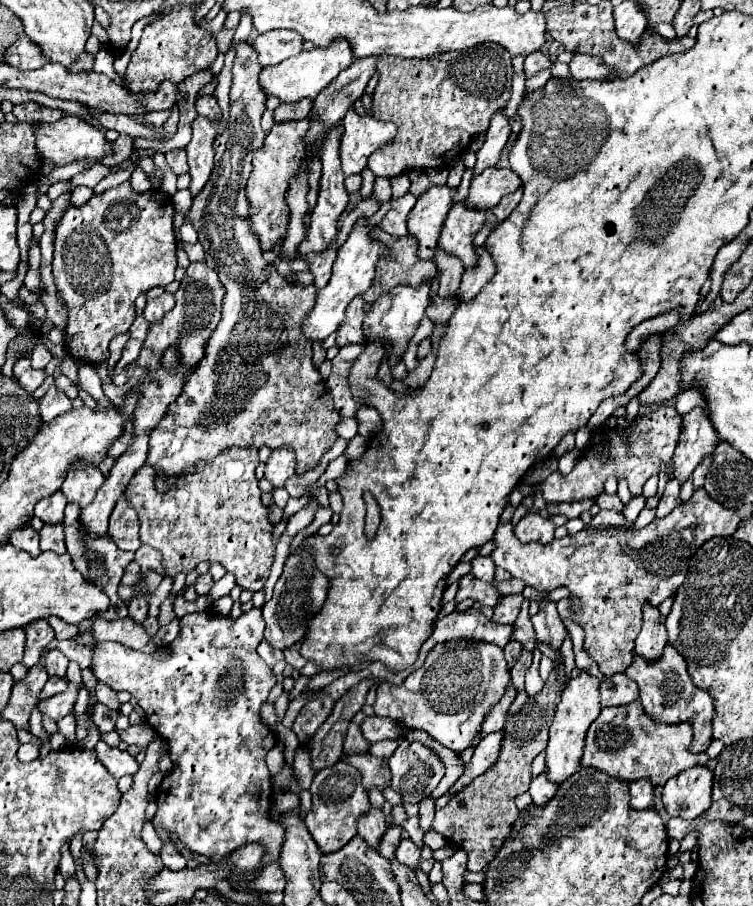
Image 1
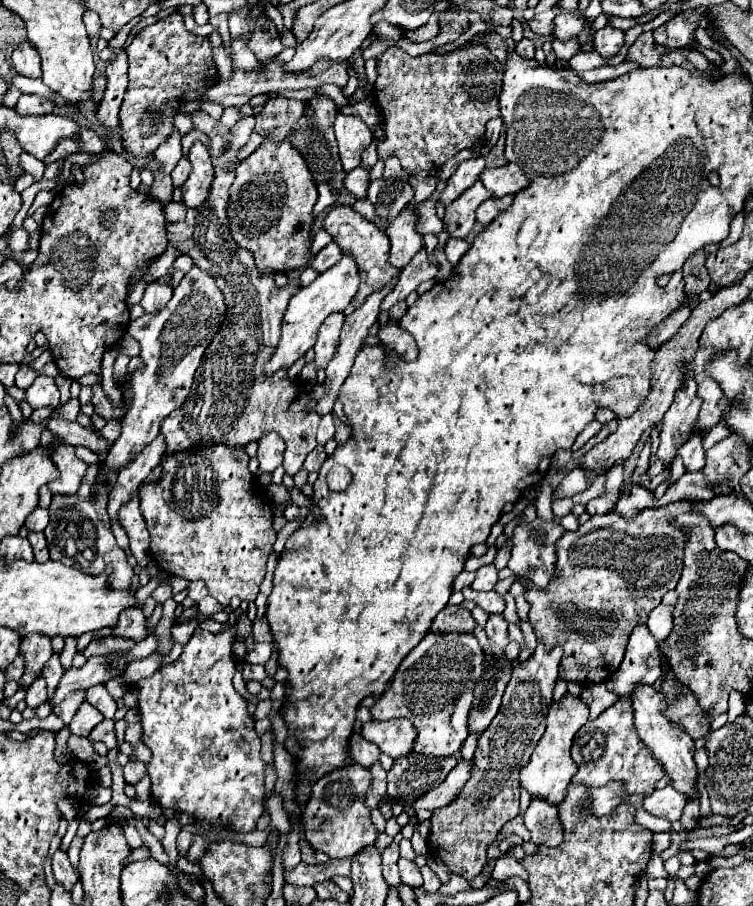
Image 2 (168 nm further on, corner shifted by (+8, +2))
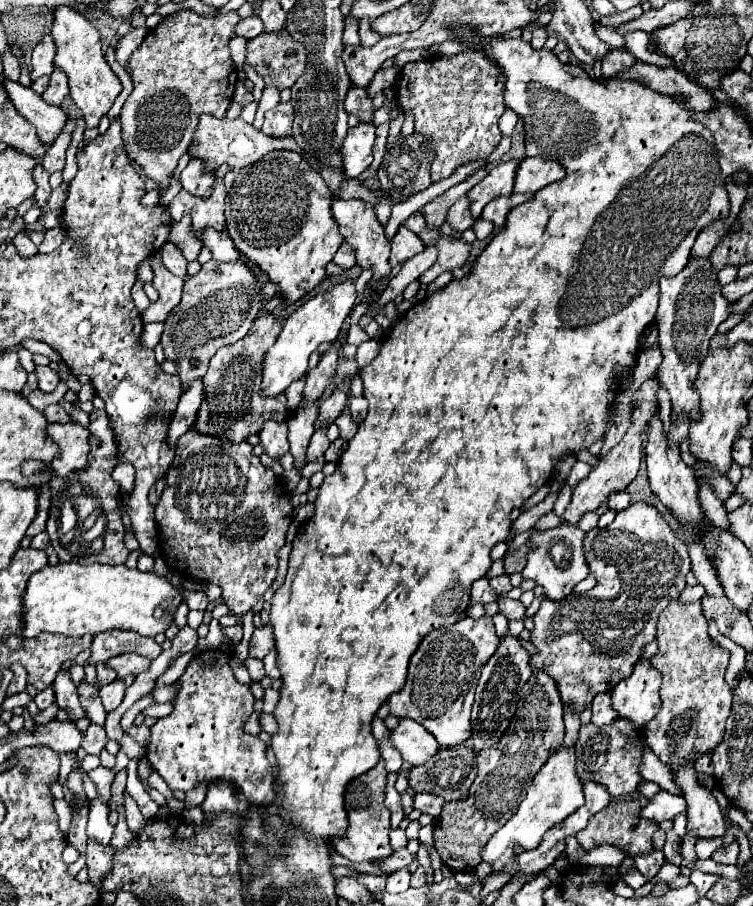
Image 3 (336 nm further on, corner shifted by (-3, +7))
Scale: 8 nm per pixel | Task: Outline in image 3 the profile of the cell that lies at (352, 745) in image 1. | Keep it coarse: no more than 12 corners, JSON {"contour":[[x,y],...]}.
{"contour":[[380,740],[388,772],[400,772],[402,756],[390,740]]}

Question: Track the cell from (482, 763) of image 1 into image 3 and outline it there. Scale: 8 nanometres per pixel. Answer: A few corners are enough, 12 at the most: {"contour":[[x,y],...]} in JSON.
{"contour":[[416,794],[414,808],[436,818],[444,800],[432,794]]}

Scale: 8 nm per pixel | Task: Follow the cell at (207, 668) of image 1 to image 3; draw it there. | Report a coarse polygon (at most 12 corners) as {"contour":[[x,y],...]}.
{"contour":[[230,654],[180,678],[146,758],[172,790],[232,782],[274,800],[266,744]]}

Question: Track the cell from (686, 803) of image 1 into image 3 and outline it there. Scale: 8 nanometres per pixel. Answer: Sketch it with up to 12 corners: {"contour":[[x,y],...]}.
{"contour":[[660,790],[640,810],[646,820],[674,820],[686,800]]}

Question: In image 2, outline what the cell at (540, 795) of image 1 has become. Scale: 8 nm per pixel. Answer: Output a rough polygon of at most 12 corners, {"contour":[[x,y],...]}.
{"contour":[[541,797],[525,811],[535,845],[557,847],[563,839],[557,807]]}

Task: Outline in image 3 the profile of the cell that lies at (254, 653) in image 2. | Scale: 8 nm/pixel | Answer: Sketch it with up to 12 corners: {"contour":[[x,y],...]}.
{"contour":[[256,628],[250,656],[264,658],[274,648],[272,628]]}

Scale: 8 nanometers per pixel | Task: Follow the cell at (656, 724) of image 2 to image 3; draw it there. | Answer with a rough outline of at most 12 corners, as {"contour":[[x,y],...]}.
{"contour":[[682,766],[674,780],[688,804],[686,832],[696,840],[724,836],[714,794]]}

